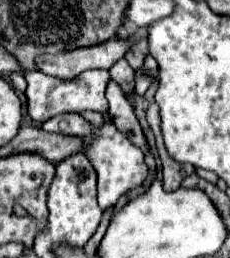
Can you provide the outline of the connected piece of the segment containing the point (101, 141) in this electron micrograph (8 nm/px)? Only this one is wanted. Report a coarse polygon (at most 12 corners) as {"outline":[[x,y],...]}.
{"outline":[[111,119],[83,151],[107,211],[149,175],[141,149]]}

